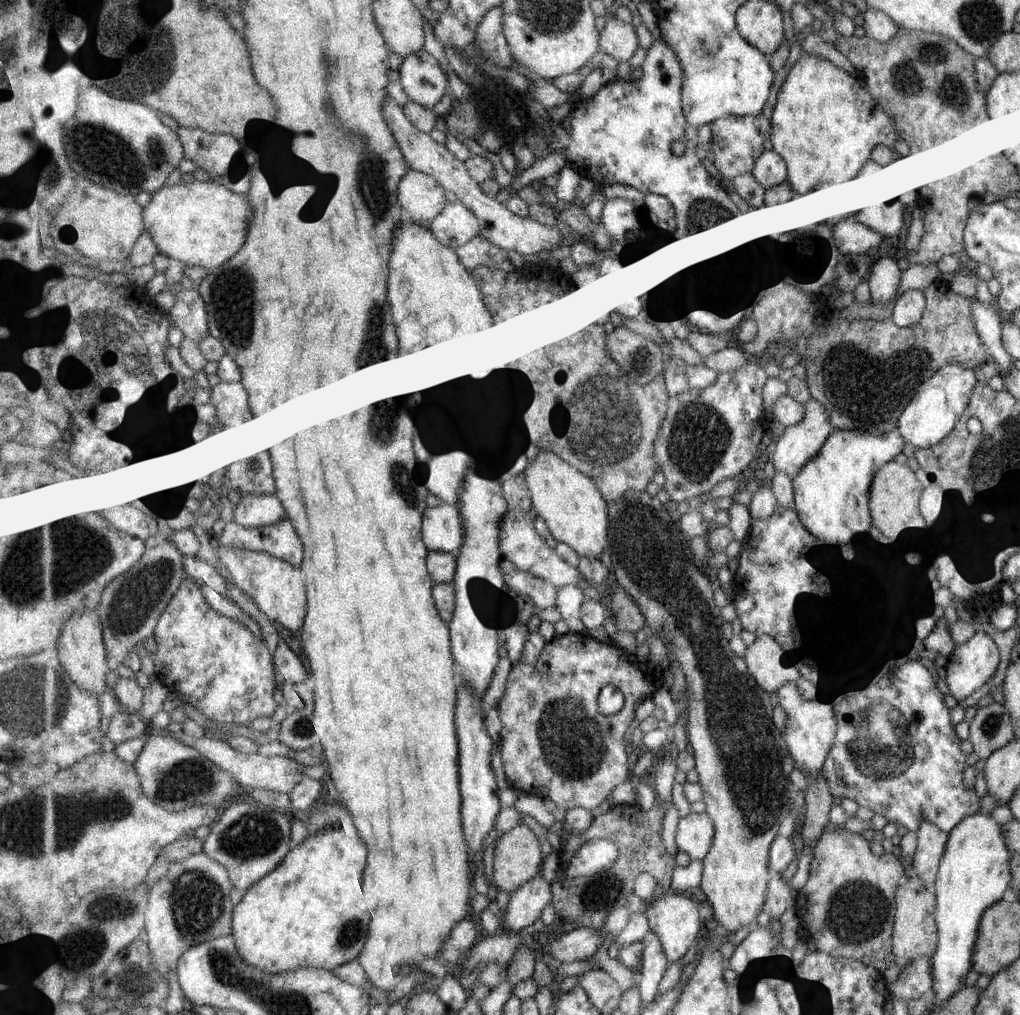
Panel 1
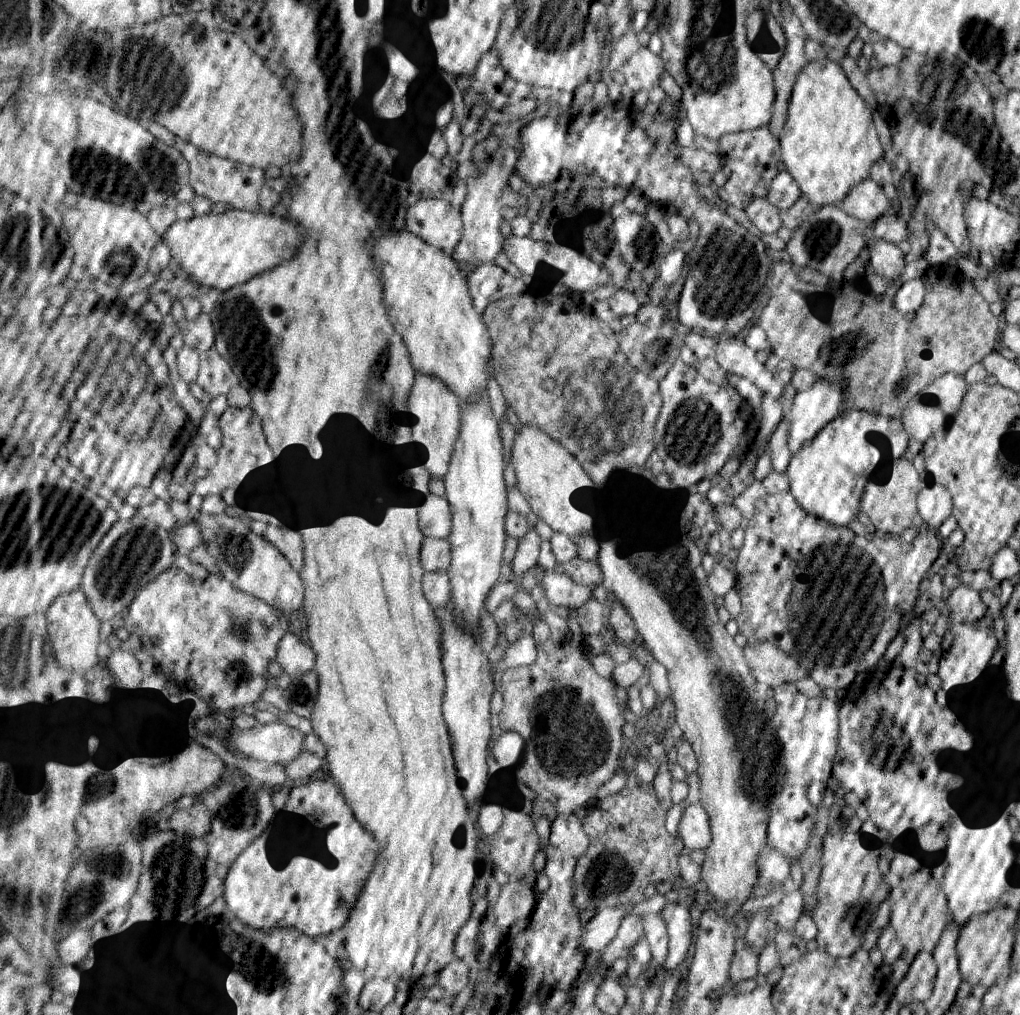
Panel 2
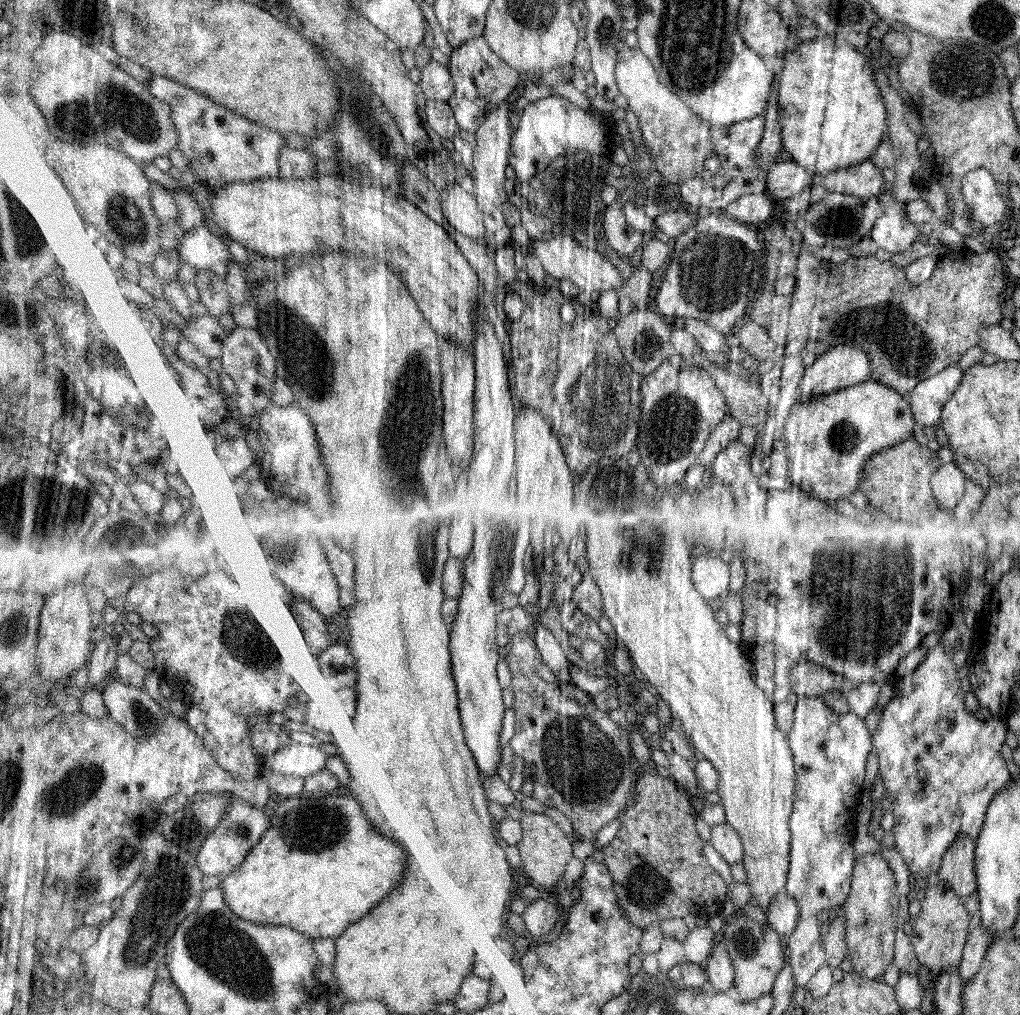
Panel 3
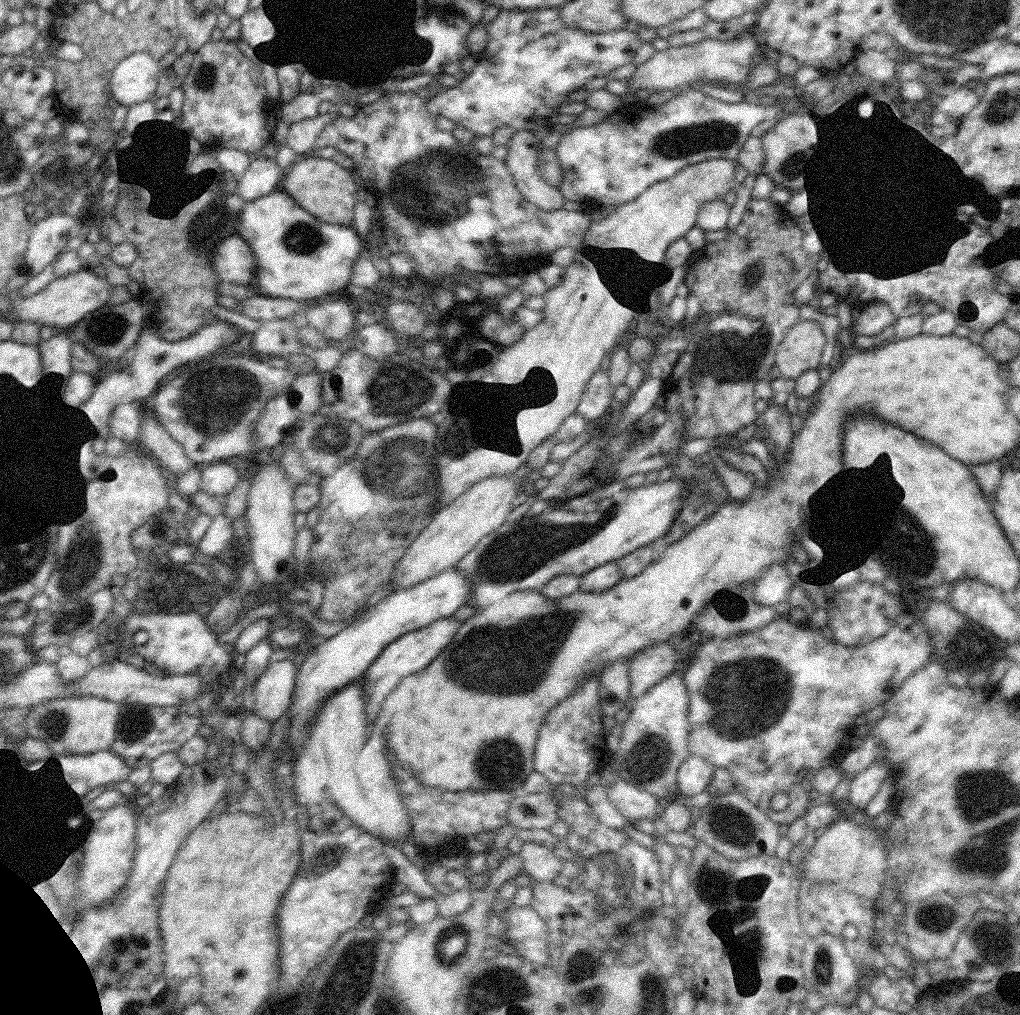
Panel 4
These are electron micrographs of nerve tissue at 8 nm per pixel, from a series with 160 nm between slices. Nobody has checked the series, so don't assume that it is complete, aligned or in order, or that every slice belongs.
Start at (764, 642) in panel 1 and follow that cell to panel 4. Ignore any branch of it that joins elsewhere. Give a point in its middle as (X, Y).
(539, 192)

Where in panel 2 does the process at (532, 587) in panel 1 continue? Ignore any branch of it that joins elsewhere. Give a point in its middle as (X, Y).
(561, 590)

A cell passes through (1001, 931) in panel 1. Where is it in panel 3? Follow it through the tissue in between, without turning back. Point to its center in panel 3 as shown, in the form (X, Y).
(996, 993)

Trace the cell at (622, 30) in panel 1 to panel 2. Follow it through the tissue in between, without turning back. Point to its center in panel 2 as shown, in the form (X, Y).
(644, 70)

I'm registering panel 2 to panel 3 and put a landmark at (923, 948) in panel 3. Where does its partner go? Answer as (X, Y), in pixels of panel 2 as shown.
(901, 913)

